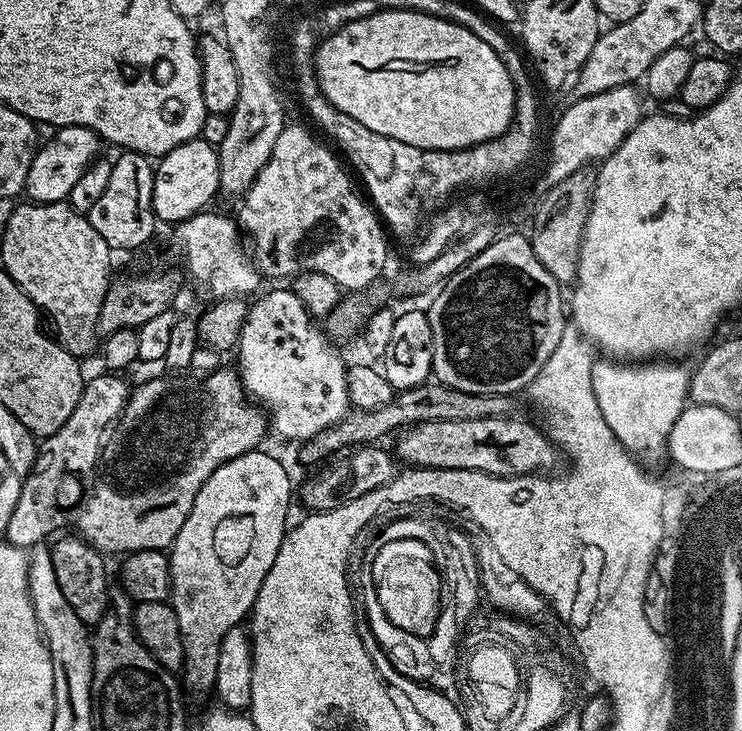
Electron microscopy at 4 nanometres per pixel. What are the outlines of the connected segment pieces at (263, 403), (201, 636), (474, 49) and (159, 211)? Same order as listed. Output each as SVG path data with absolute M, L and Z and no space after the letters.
M291 287L276 288L265 296L257 295L253 304L247 305L244 321L240 324L240 340L234 349L236 360L240 363L238 375L244 391L263 411L270 421L270 428L284 440L303 442L322 434L334 426L350 411L348 402L348 370L340 352L335 348L327 331L320 328L317 321L298 302Z
M264 451L247 452L228 460L218 466L210 478L206 478L202 490L198 490L198 498L194 498L194 506L186 522L182 522L182 530L178 530L178 538L172 543L168 556L172 579L170 603L178 618L178 630L182 630L184 643L182 684L187 691L189 688L200 696L207 692L209 695L215 689L222 638L226 638L229 630L241 623L243 616L245 619L251 613L258 590L262 590L262 582L266 582L266 574L270 574L270 566L274 566L274 558L278 558L278 550L289 527L288 507L292 500L294 504L292 480L283 462Z
M380 8L374 14L344 24L338 31L324 37L320 42L320 47L316 49L314 63L322 94L338 110L348 114L350 119L362 122L362 125L374 135L386 135L387 138L394 138L398 142L408 143L410 146L420 147L426 151L458 151L460 148L473 147L487 140L497 139L507 131L515 114L515 82L506 72L506 67L503 66L498 54L486 42L482 42L478 34L472 34L463 26L434 17L430 13L416 12L414 9Z
M197 138L170 150L164 156L159 157L154 168L154 194L152 195L152 208L156 212L157 221L168 223L168 226L181 224L182 221L197 216L205 211L208 204L220 192L220 153L211 144L207 144L203 138Z

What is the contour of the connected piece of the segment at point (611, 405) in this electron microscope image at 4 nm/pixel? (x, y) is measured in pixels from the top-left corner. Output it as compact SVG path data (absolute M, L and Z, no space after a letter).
M600 358L592 366L592 385L598 398L598 410L606 418L606 426L614 430L616 441L632 453L637 461L664 460L670 430L678 422L678 414L689 403L689 369L668 362L621 362Z

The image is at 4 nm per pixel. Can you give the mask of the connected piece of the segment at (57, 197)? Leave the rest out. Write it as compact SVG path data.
M66 126L55 129L51 134L53 136L45 144L43 141L37 147L34 162L30 162L30 174L26 174L26 182L24 183L27 199L37 204L59 204L67 201L70 190L74 190L74 186L78 183L78 178L82 178L82 174L86 174L88 167L101 155L102 141L90 128Z

